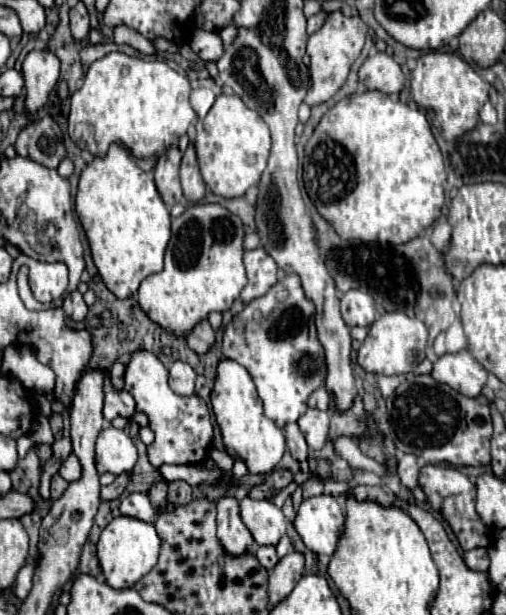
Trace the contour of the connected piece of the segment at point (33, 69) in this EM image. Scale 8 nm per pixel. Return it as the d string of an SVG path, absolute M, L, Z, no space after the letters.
M47 49L31 51L23 61L23 77L25 109L31 117L47 103L47 97L59 79L59 59Z

